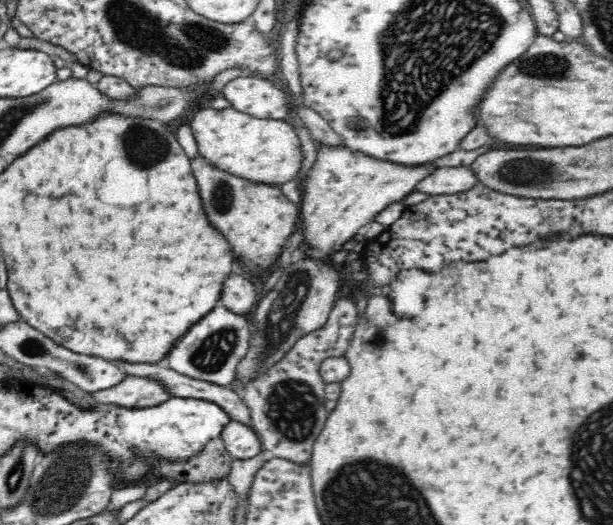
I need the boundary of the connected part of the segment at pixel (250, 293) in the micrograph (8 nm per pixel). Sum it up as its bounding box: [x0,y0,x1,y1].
[222,272,258,315]

